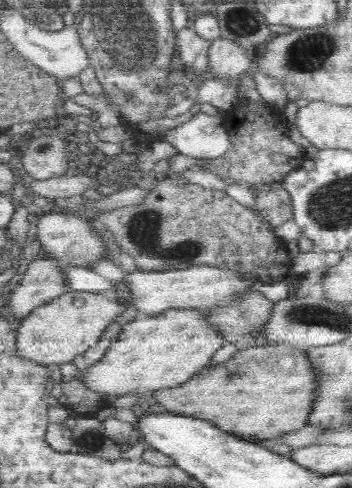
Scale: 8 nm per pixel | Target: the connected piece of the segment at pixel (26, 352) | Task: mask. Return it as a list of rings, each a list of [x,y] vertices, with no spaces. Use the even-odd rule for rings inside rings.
[[[71,289],[45,306],[39,306],[22,320],[16,336],[19,355],[39,365],[61,365],[73,361],[99,342],[105,330],[108,330],[115,320],[119,320],[119,316],[126,312],[126,309],[115,294]]]

